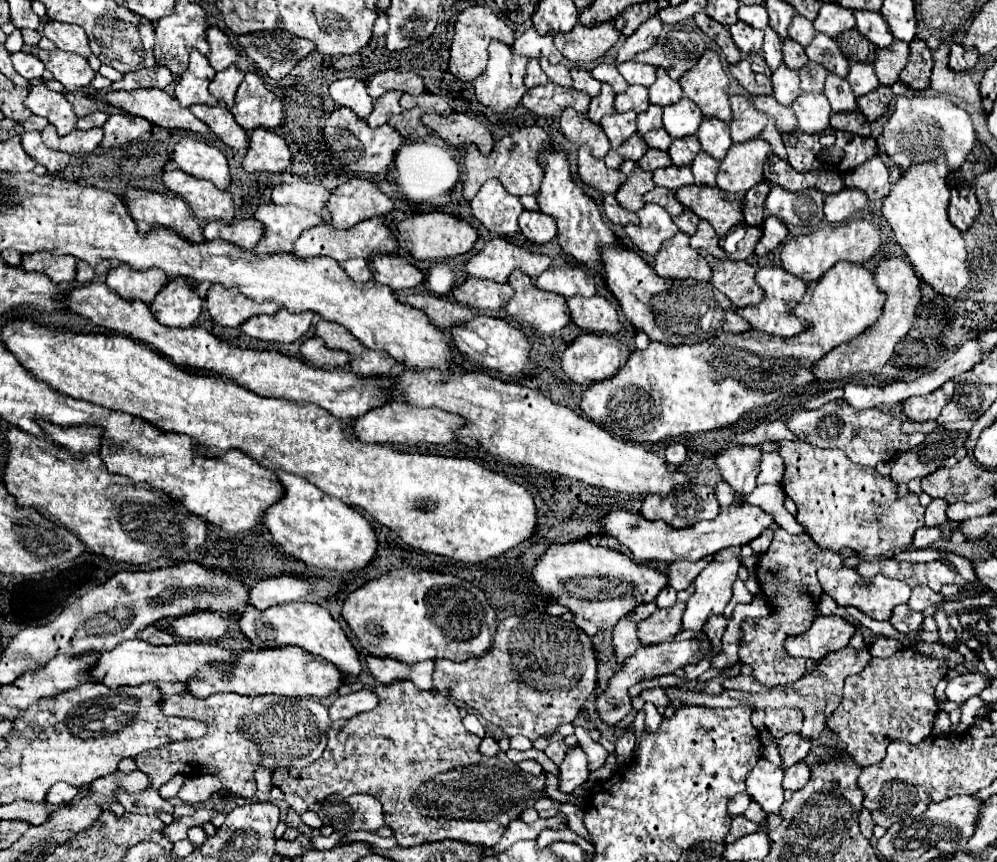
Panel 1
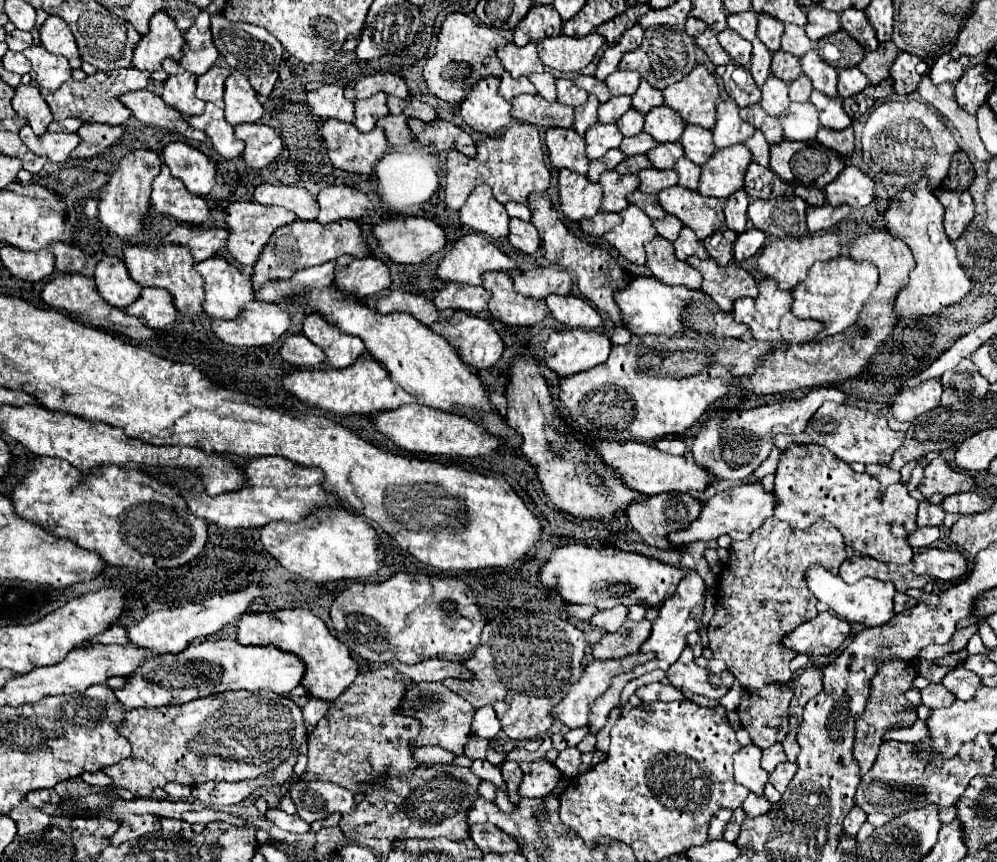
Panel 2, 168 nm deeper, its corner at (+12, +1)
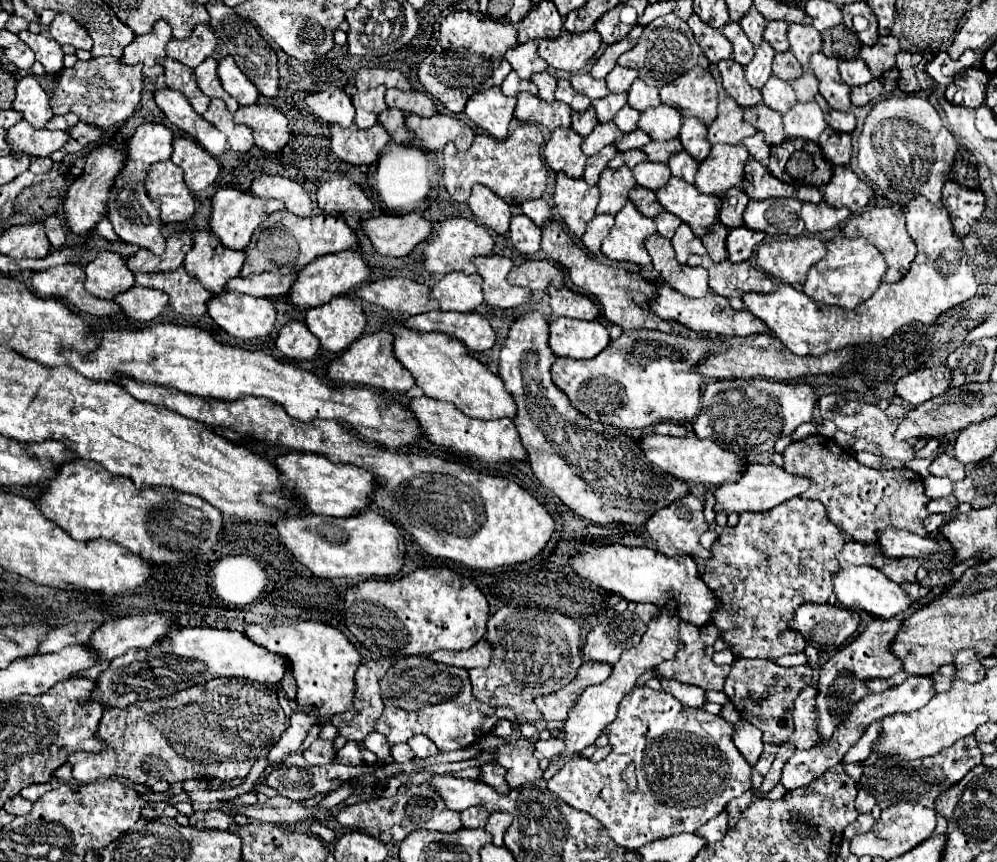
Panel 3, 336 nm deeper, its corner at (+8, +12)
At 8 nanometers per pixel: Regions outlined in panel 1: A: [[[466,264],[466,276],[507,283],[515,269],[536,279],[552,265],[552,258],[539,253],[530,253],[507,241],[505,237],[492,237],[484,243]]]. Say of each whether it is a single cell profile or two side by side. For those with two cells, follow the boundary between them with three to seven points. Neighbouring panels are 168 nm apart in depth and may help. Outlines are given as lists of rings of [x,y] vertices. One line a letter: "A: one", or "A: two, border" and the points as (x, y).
A: one

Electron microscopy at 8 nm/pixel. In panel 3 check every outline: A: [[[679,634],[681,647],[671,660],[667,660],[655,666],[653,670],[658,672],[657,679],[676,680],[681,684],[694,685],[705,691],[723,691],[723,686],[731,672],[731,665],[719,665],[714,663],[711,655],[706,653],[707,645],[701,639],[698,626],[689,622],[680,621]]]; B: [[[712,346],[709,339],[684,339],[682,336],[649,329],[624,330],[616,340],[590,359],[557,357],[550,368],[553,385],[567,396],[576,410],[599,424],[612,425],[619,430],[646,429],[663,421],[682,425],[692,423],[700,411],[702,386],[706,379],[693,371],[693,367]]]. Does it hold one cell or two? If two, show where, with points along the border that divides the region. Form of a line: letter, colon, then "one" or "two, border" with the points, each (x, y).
A: one
B: one

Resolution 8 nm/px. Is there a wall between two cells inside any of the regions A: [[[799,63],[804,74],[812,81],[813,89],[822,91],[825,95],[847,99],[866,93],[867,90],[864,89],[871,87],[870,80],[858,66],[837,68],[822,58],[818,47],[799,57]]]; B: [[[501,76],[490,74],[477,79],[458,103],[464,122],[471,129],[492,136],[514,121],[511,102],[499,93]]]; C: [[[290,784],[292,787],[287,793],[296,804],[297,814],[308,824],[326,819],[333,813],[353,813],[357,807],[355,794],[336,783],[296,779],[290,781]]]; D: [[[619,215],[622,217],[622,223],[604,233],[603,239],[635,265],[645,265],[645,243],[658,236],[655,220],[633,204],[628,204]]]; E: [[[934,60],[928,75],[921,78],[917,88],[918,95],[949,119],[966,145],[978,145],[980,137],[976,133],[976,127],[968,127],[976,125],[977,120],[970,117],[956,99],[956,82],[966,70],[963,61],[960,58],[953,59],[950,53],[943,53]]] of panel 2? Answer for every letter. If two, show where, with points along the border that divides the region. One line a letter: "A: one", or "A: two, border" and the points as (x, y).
A: two, border (839, 68), (836, 83), (838, 95)
B: one
C: one
D: one
E: two, border (927, 75), (935, 84), (947, 80), (955, 82)

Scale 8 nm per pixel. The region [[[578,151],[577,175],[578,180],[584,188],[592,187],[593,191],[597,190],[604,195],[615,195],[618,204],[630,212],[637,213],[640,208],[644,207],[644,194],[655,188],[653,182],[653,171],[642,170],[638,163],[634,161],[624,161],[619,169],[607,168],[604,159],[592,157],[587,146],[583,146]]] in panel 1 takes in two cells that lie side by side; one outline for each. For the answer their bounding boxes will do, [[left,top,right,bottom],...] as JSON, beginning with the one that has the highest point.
[[577,146,626,195],[615,161,655,213]]

